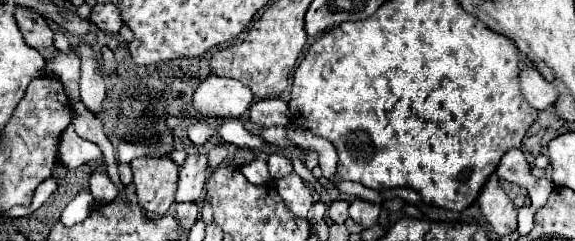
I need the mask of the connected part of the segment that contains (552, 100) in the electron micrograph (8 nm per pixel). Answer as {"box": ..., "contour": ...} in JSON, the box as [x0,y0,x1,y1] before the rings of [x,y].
{"box":[519,67,559,111],"contour":[[[533,67],[523,69],[519,83],[521,83],[521,91],[523,91],[529,105],[535,105],[539,111],[555,107],[559,91],[549,81],[545,81],[539,75],[539,71],[535,71]]]}

